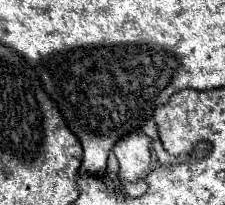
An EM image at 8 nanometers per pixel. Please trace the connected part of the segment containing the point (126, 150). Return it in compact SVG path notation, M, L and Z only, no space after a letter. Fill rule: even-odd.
M134 130L126 134L116 144L114 154L120 160L120 176L124 180L138 180L144 178L150 170L150 138L142 130Z

